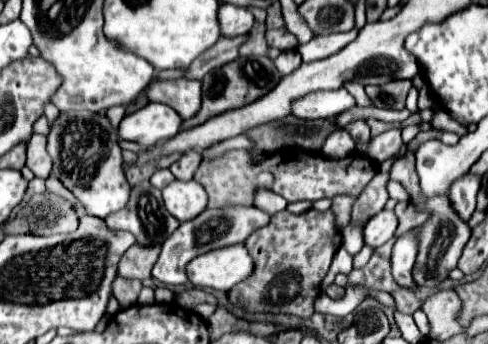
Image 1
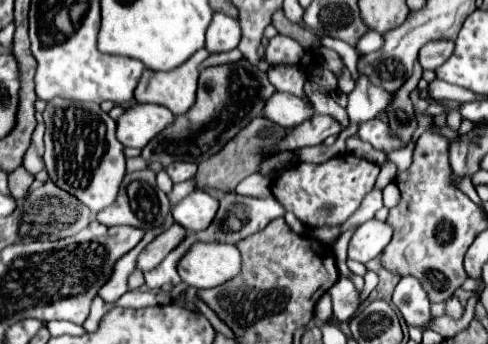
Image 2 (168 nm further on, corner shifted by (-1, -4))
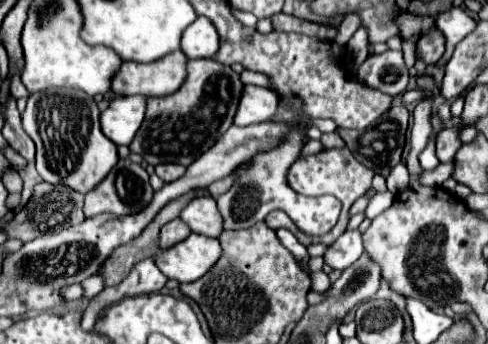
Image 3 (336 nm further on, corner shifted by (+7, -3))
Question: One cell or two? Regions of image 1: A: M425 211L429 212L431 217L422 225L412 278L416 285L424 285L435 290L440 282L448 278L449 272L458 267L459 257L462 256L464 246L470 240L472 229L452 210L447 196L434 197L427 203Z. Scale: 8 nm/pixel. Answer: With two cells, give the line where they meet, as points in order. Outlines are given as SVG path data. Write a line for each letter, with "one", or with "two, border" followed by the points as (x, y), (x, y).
A: one

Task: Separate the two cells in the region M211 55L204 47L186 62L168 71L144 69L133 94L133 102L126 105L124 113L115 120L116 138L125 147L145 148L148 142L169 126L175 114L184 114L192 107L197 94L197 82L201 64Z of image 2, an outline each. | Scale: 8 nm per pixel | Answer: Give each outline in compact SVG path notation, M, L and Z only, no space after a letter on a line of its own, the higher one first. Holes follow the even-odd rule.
M204 47L192 55L186 62L168 71L155 71L144 69L144 73L138 81L133 94L133 102L159 104L172 112L172 114L184 114L192 107L197 94L197 82L201 64L211 55Z
M132 102L115 120L116 138L125 147L145 148L156 134L171 124L174 116L159 104Z

